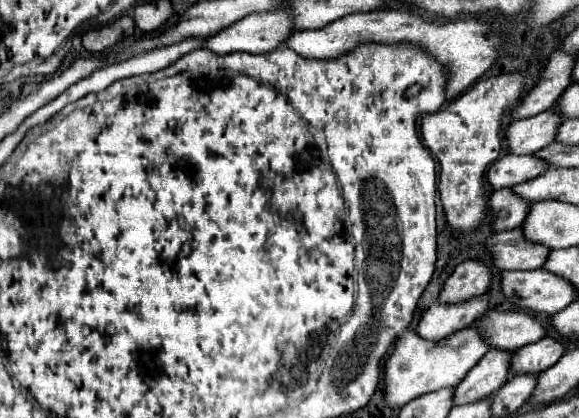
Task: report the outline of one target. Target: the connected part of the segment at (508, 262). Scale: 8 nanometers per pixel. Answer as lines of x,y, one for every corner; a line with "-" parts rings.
518,229
490,235
486,239
486,251
492,257
494,267
500,271
540,269
550,253
546,247
528,247
528,243
522,243

